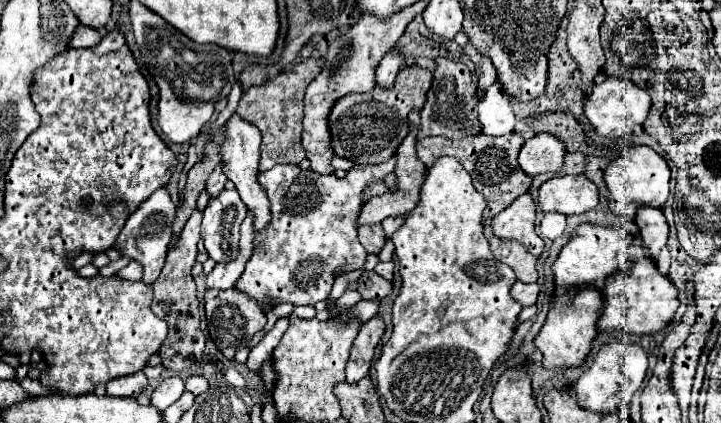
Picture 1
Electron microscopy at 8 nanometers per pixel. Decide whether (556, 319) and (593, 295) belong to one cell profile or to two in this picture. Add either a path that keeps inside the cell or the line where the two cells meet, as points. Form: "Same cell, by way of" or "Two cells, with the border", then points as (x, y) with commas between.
Same cell, by way of (577, 312)

